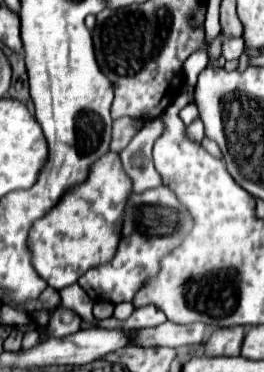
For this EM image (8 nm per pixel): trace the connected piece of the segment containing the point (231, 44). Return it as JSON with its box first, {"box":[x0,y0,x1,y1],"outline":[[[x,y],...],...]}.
{"box":[222,37,244,61],"outline":[[[240,37],[236,39],[228,39],[224,43],[224,49],[222,49],[222,55],[226,61],[234,61],[234,59],[240,59],[240,55],[244,53],[244,41]]]}

